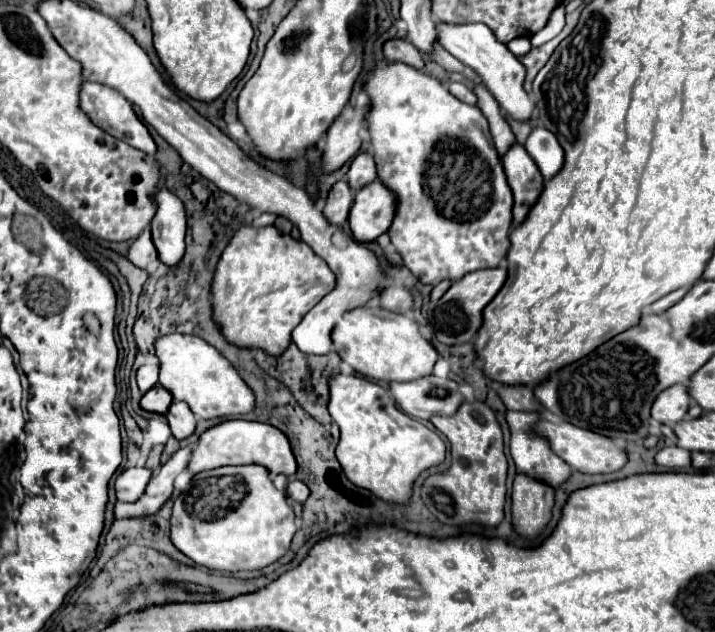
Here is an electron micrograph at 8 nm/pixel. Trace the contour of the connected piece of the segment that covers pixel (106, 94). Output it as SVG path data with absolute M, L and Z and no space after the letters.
M85 80L81 84L81 90L79 90L79 108L89 116L89 120L99 126L103 132L109 132L111 136L115 136L117 140L123 140L127 142L129 146L137 148L137 150L143 150L145 154L149 156L155 156L155 142L153 138L149 136L145 124L135 116L131 104L113 88L105 86L105 84L97 84L97 82L89 82Z

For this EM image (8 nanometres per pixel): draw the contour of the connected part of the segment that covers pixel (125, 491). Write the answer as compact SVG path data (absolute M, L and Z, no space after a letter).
M129 468L115 480L115 492L121 502L137 502L151 480L153 472L149 468Z

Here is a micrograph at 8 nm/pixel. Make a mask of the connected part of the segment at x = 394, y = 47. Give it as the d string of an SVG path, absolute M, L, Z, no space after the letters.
M391 38L383 44L383 54L387 60L401 60L413 68L423 68L423 58L419 50L405 38Z

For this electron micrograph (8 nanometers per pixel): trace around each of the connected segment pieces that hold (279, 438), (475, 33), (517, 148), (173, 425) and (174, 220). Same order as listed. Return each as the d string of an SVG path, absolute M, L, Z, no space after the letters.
M227 420L203 432L197 446L193 448L189 470L203 472L221 466L243 466L243 464L261 464L273 476L277 474L293 476L297 470L297 462L285 434L281 434L281 430L277 430L275 426L247 420Z
M435 20L437 26L437 42L457 60L461 60L465 66L473 68L481 78L483 84L487 86L487 90L495 96L495 100L499 102L499 106L517 120L529 120L533 114L533 102L529 98L529 94L523 90L523 80L525 80L525 66L517 60L515 54L511 54L511 50L501 44L495 34L491 32L489 26L479 24L479 22L471 22L471 24L447 24L447 22L439 22Z
M513 144L501 156L501 162L515 198L513 218L515 218L515 224L519 224L537 202L543 190L543 178L537 170L537 164L521 144Z
M173 402L173 404L169 406L167 422L169 422L171 434L173 434L177 440L189 438L189 436L193 434L193 430L195 430L193 412L185 406L185 402Z
M161 184L153 194L157 212L151 220L153 244L157 246L159 260L167 266L175 266L185 254L185 206L183 202Z

